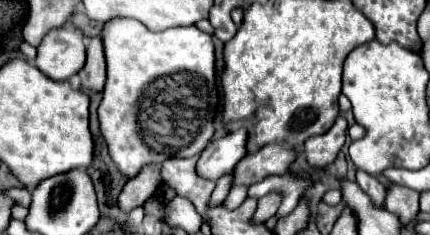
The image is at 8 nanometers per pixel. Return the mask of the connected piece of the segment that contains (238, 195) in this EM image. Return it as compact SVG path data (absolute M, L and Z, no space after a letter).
M233 186L233 188L231 188L231 192L227 194L227 198L223 200L223 206L233 210L233 208L237 208L237 206L241 206L241 204L243 204L245 196L247 196L247 188L245 188L245 186Z

